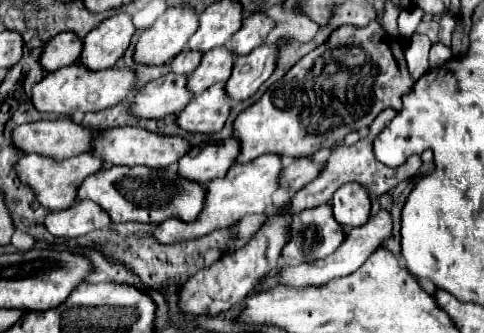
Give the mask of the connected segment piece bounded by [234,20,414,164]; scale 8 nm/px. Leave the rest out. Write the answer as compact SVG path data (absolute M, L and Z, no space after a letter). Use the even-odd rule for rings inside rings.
M376 20L364 28L340 26L328 42L306 54L256 104L238 114L234 120L234 136L240 140L236 164L252 162L262 154L278 154L282 160L310 158L340 136L366 132L382 110L402 110L402 96L412 86L400 44L388 38Z

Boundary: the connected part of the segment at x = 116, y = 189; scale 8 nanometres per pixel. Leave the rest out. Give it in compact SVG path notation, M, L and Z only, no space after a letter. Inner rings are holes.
M110 166L100 168L96 174L88 176L78 192L76 200L90 198L96 202L112 222L142 222L142 224L160 224L168 216L180 216L180 220L192 222L204 204L204 188L200 184L192 184L176 176L176 172L154 170L154 168L124 168ZM182 184L182 186L178 186ZM180 188L180 190L178 190Z

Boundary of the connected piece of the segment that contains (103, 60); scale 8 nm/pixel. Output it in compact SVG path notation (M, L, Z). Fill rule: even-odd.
M116 14L84 36L84 48L78 58L92 72L112 68L126 52L134 34L134 24L128 14Z

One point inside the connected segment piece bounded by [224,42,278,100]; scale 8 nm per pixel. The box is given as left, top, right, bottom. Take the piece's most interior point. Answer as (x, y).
(250, 71)

